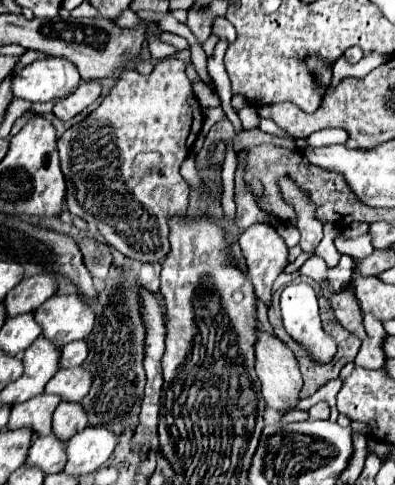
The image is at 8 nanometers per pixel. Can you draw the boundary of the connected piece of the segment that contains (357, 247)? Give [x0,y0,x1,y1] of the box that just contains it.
[335,233,375,259]

